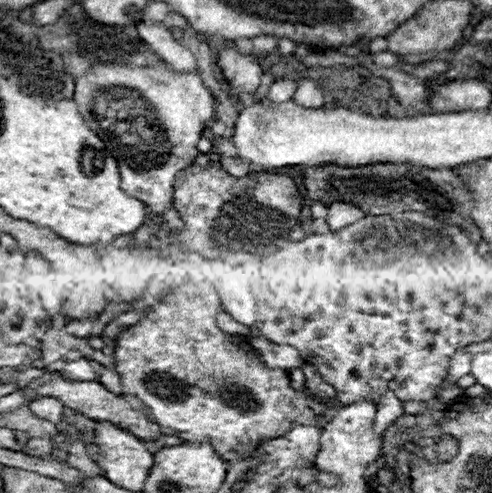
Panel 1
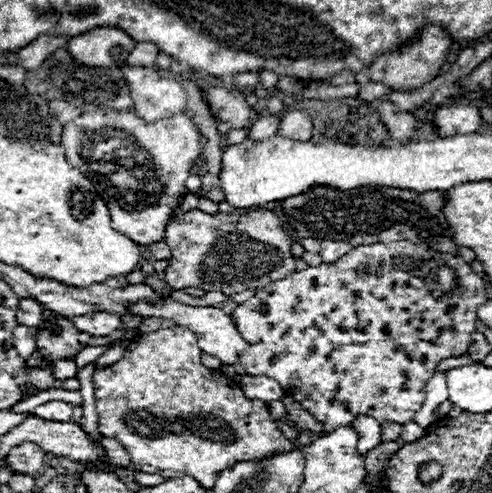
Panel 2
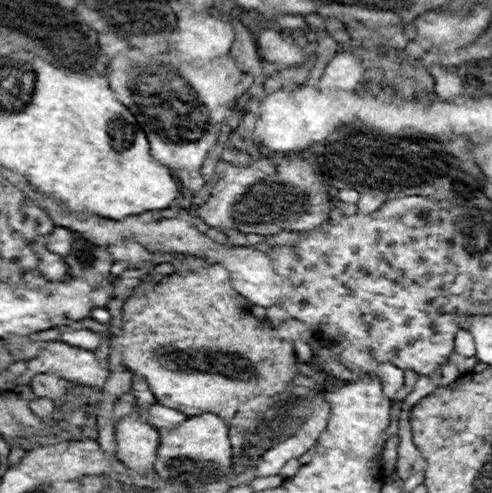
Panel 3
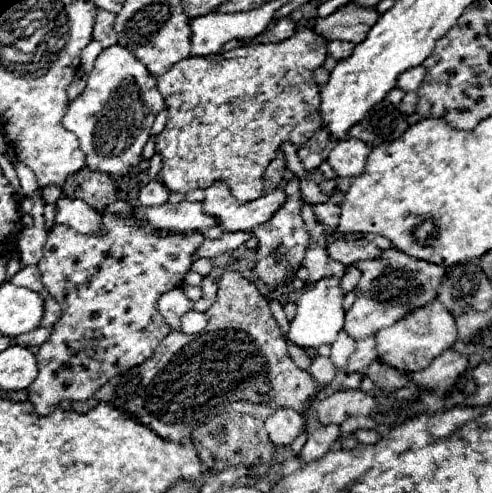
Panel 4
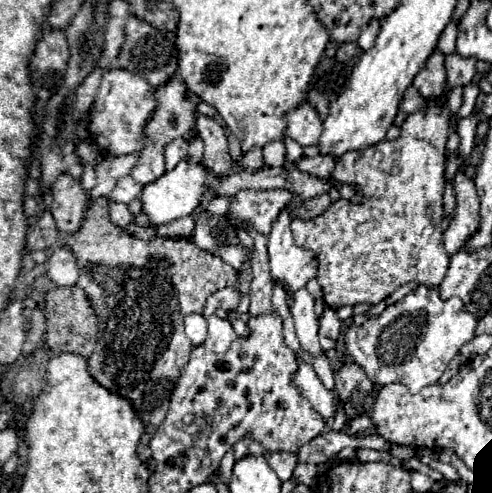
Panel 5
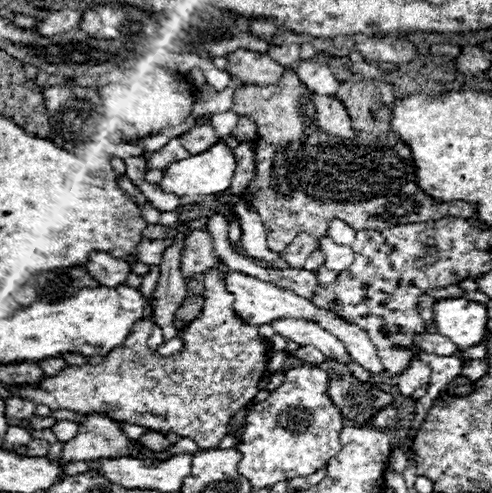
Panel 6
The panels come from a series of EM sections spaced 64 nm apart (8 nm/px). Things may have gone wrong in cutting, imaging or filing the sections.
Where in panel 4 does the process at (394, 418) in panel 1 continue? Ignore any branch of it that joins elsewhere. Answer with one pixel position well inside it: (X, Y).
(75, 213)

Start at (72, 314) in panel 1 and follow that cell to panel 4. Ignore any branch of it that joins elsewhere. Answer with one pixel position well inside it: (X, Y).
(385, 121)

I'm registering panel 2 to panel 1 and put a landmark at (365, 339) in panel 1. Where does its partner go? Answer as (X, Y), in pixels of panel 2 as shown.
(342, 369)

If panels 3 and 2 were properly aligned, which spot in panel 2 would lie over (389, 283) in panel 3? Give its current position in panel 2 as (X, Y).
(358, 332)

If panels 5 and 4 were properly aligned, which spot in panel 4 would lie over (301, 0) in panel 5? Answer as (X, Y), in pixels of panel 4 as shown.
(472, 128)

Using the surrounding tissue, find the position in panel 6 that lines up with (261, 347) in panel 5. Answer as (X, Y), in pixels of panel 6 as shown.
(335, 294)

